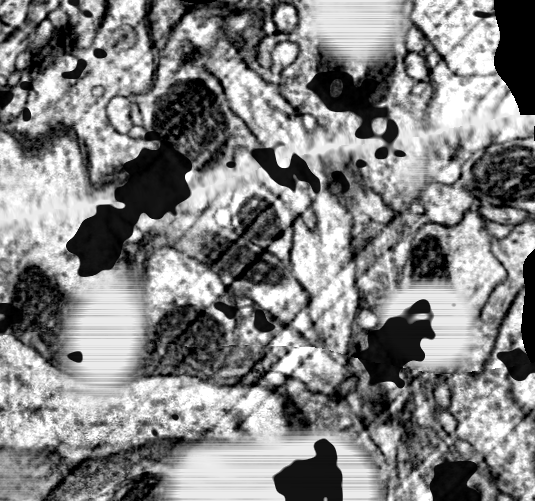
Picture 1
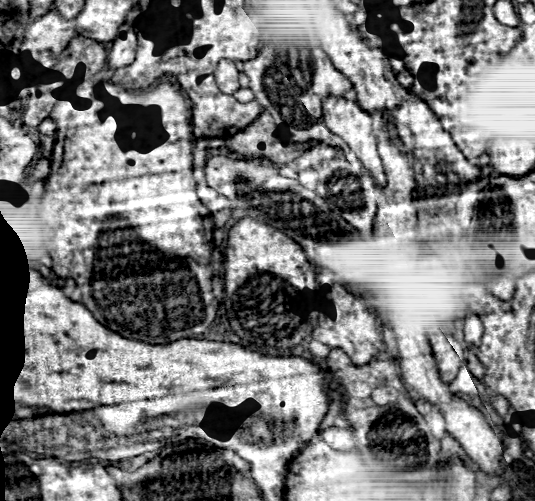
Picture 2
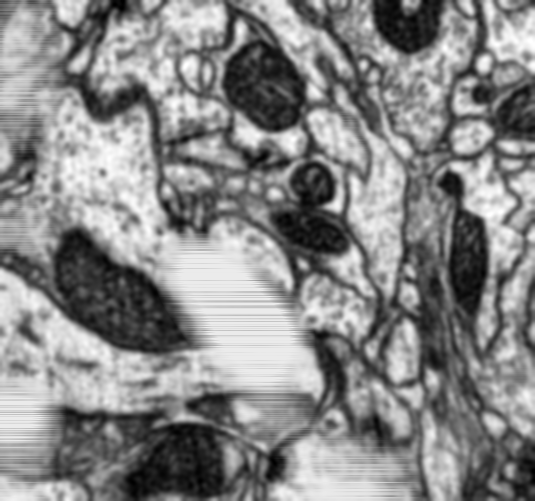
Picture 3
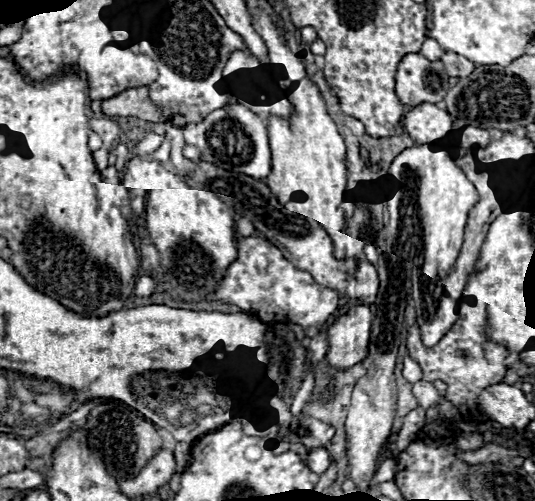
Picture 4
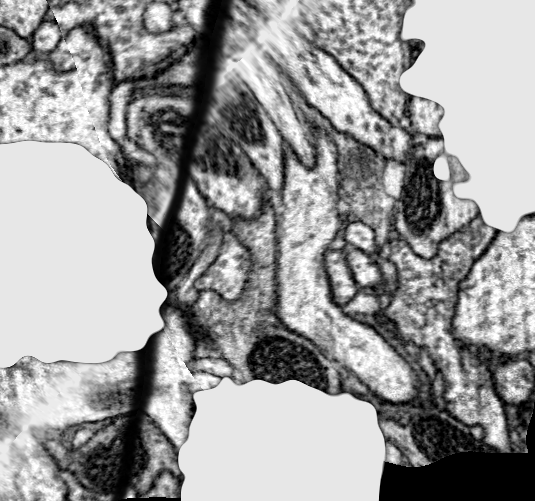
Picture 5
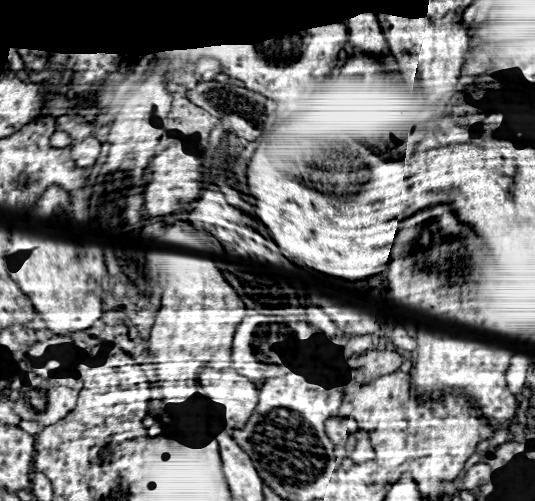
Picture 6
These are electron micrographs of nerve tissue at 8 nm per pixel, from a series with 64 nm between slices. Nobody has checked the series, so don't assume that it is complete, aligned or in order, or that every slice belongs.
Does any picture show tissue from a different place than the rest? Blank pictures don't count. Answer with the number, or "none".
none

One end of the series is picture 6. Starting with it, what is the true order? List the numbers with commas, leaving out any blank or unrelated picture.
6, 4, 3, 1, 2, 5

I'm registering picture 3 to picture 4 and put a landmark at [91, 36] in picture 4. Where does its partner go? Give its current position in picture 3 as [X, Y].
[157, 74]

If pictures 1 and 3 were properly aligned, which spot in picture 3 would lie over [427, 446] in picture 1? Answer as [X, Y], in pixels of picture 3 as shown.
[455, 413]

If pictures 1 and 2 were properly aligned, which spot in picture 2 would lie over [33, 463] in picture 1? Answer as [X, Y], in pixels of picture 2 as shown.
[77, 421]

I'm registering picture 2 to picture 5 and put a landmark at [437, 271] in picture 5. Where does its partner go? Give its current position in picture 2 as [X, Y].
[515, 309]

